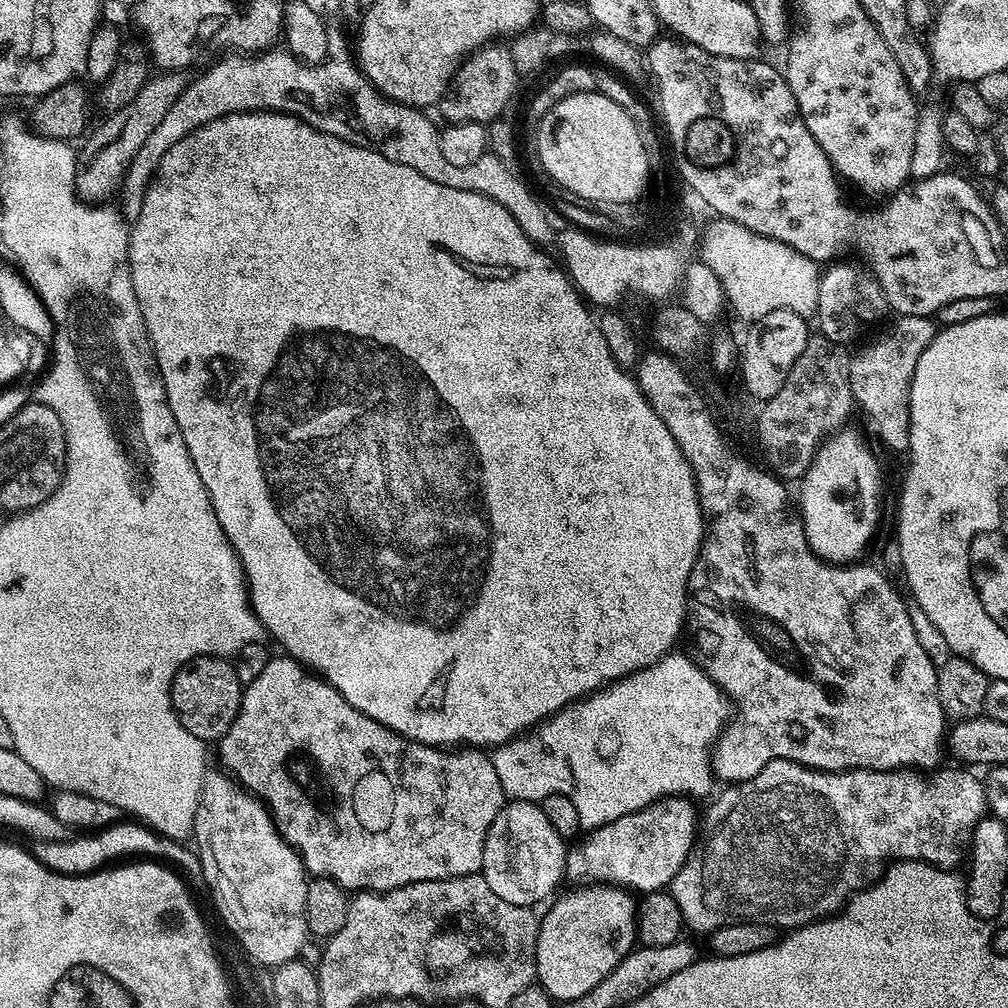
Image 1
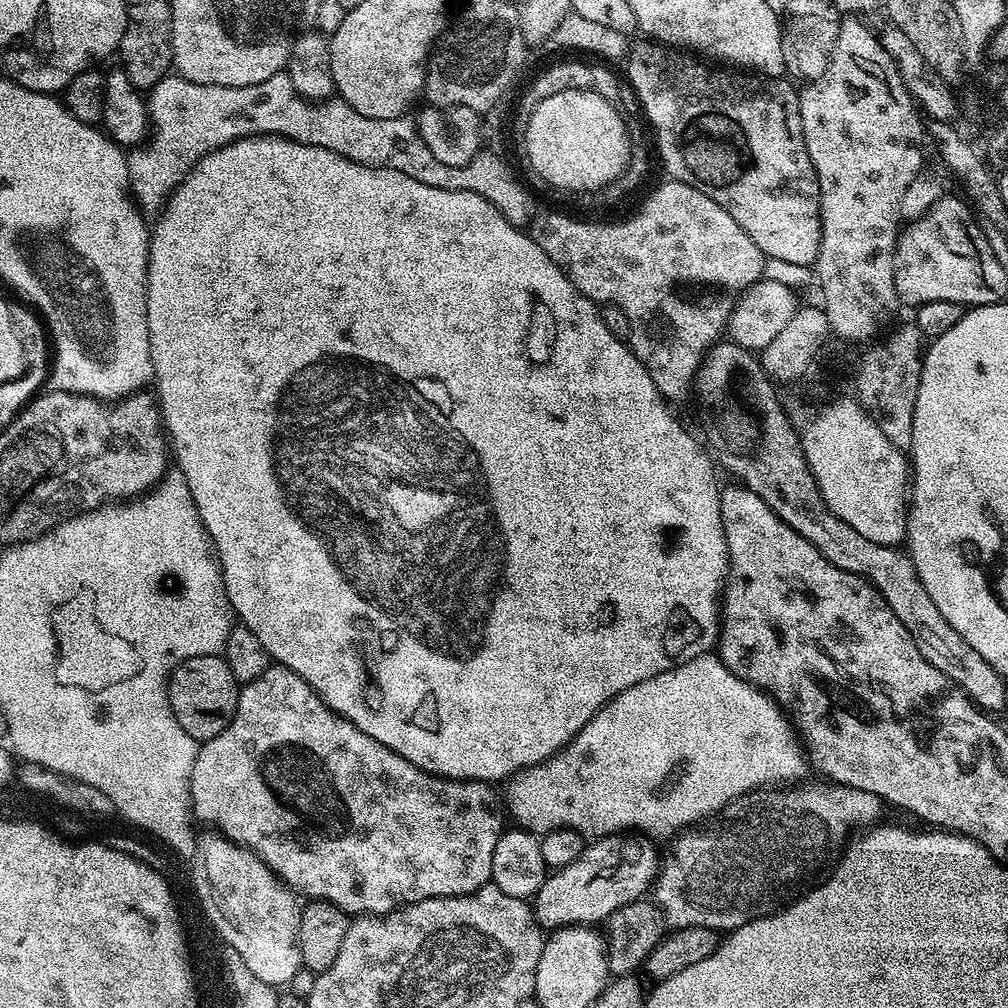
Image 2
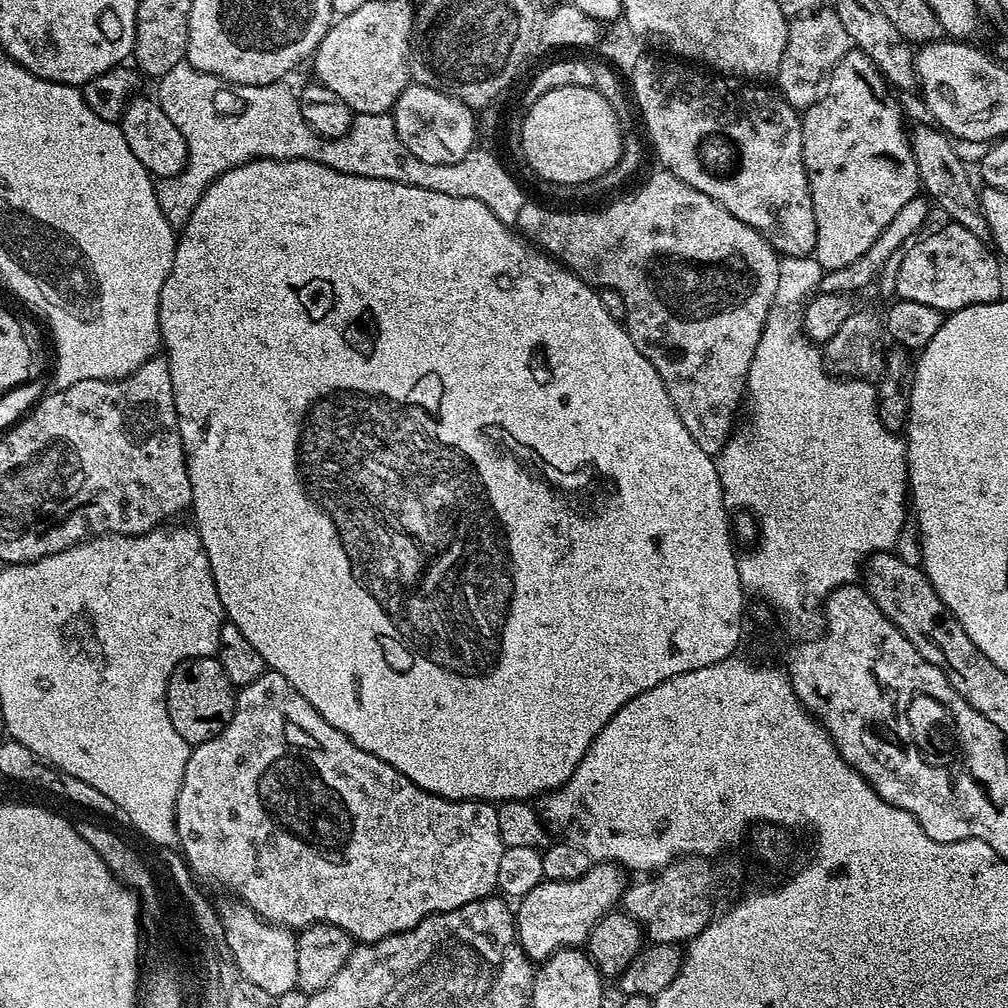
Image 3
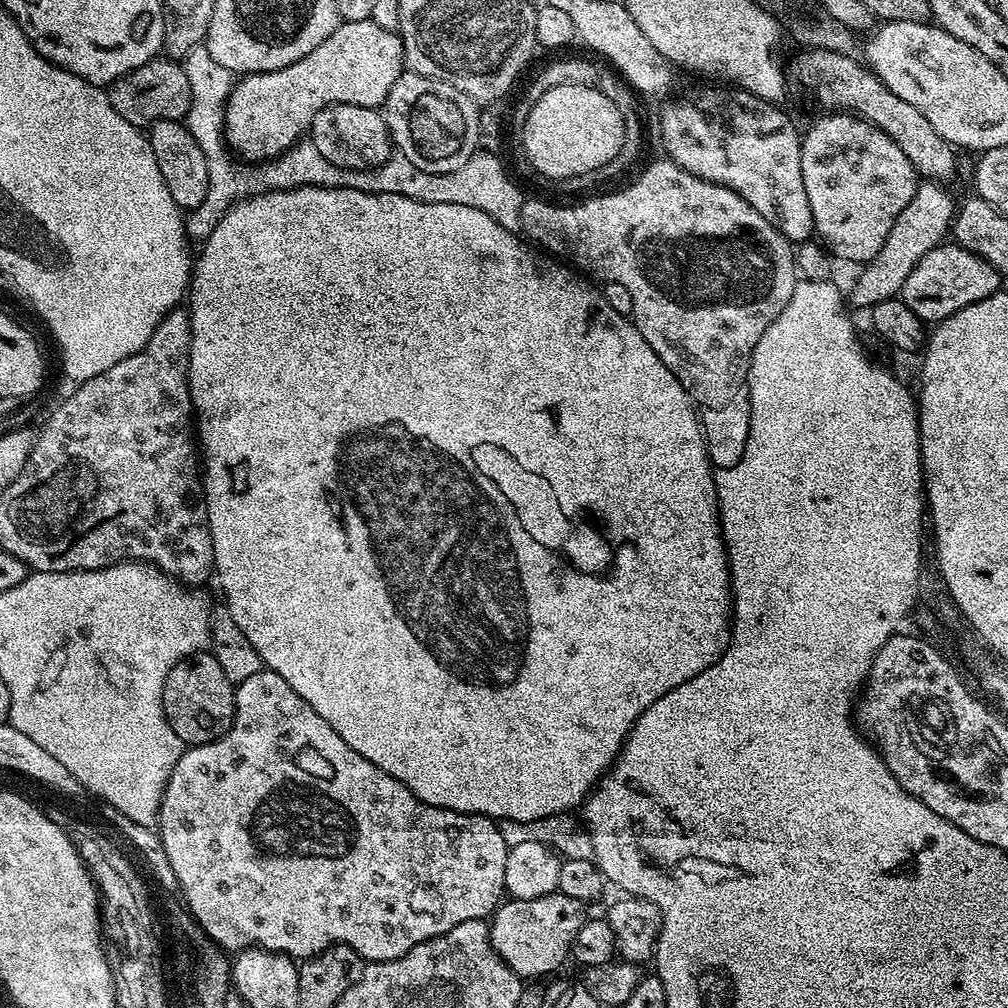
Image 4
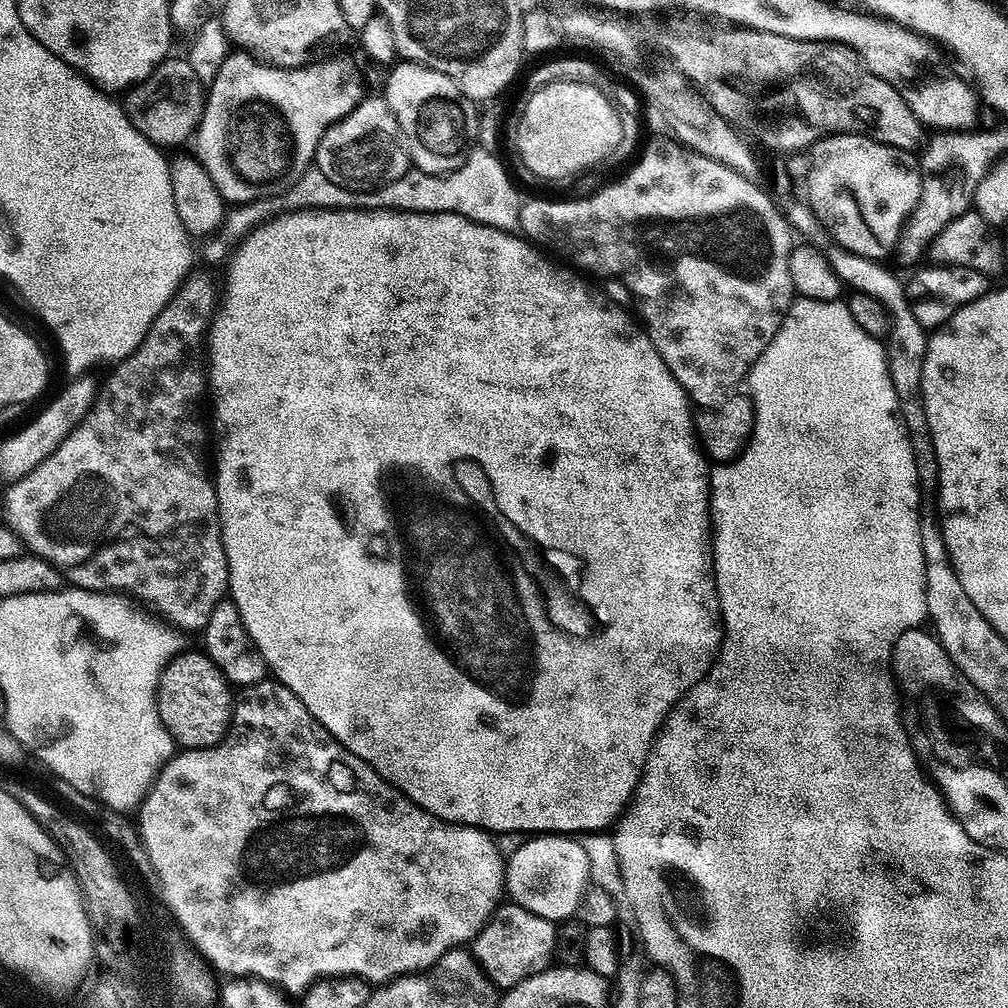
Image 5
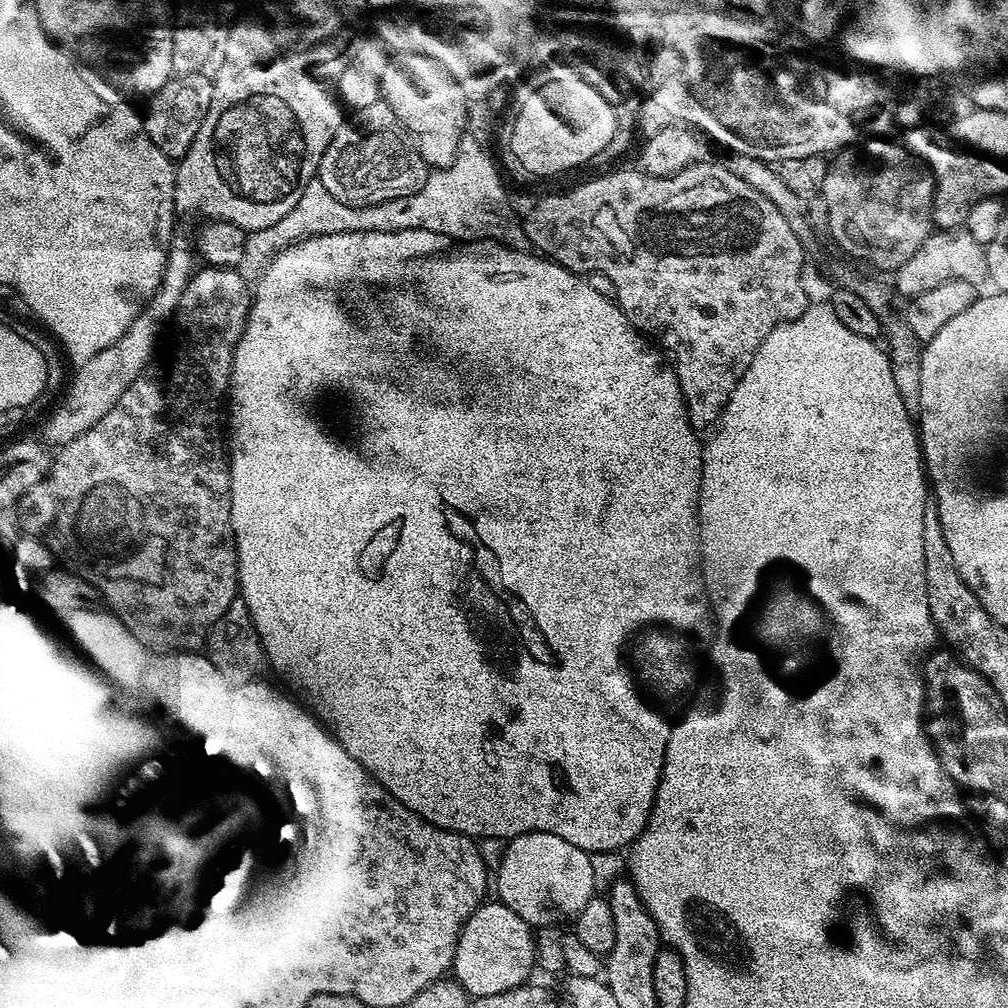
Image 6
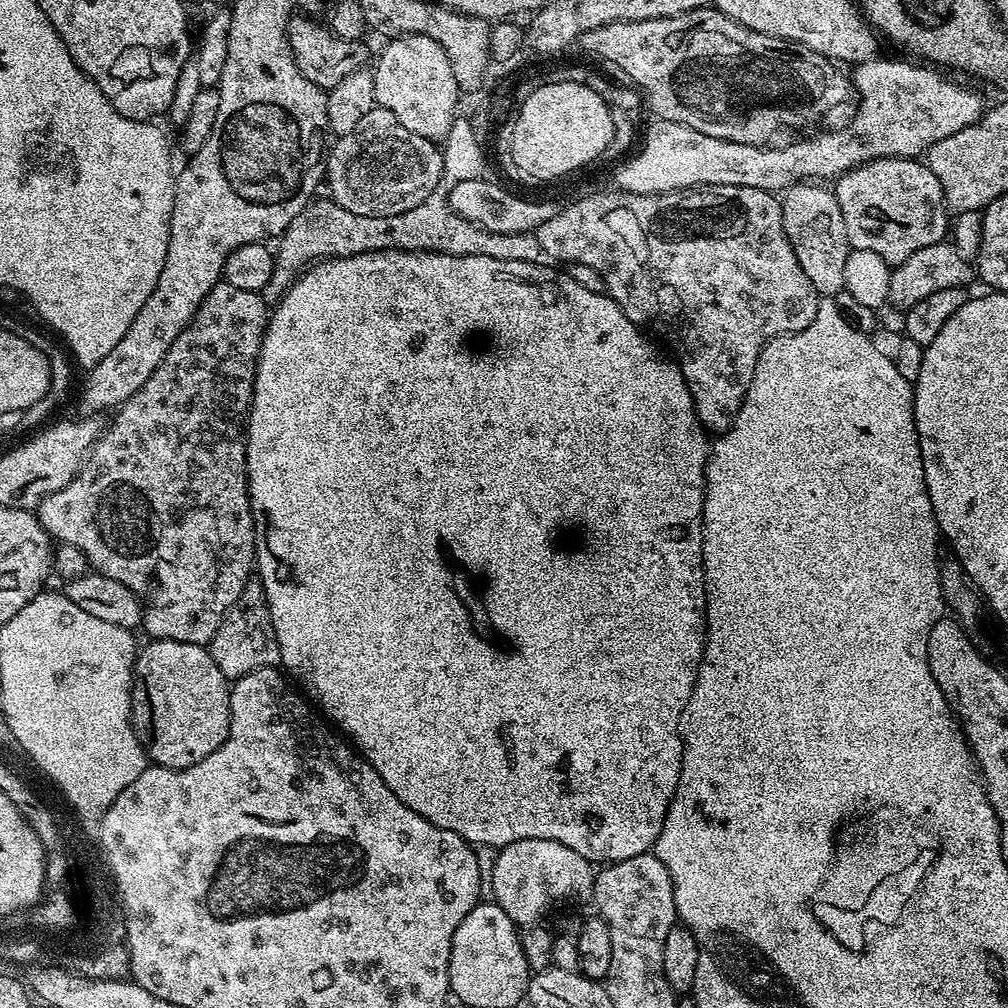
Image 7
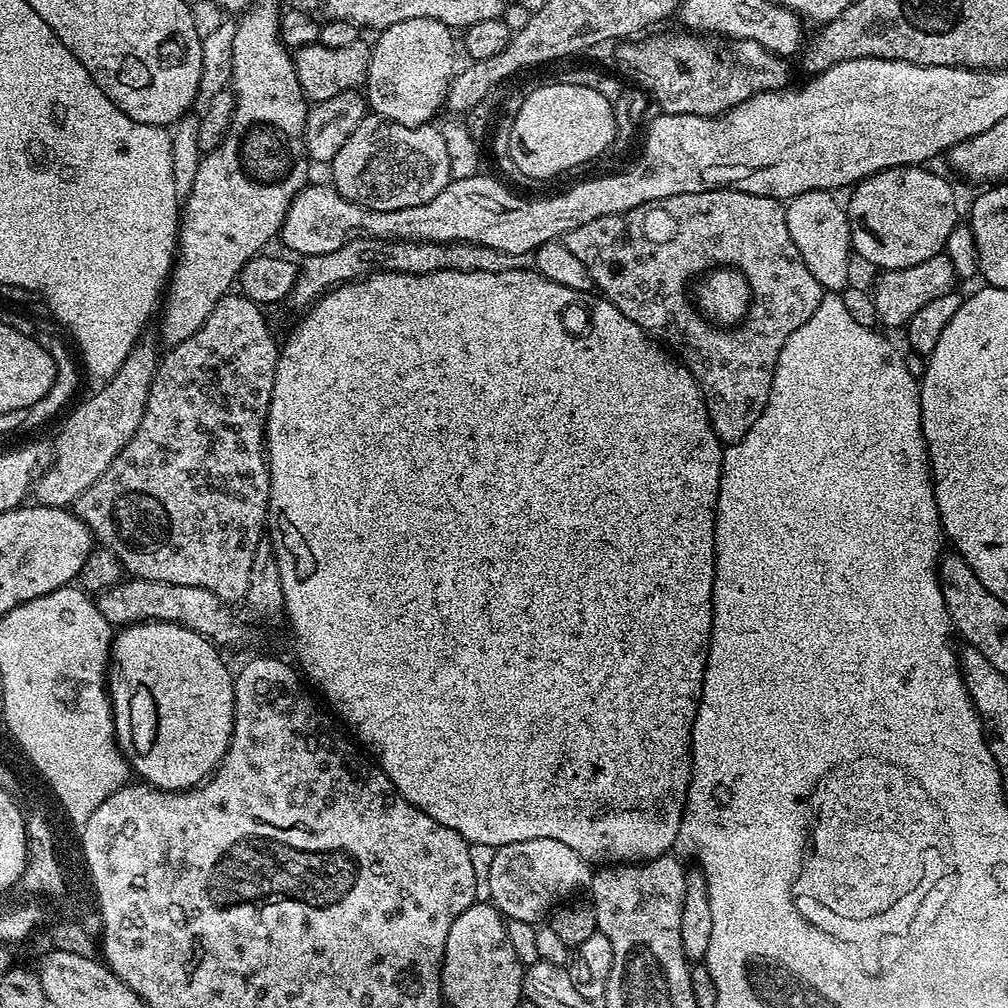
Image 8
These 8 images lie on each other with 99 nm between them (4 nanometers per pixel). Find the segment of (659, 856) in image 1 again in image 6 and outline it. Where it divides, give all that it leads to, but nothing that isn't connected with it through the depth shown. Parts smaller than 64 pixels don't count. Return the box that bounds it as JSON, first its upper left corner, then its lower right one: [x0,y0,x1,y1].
[451,902,538,997]

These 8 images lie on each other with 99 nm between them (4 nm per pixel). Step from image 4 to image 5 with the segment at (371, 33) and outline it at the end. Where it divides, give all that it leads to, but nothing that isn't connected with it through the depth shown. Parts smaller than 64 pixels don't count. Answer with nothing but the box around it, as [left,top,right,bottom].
[194,50,365,205]

